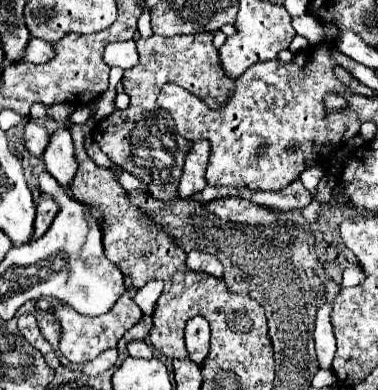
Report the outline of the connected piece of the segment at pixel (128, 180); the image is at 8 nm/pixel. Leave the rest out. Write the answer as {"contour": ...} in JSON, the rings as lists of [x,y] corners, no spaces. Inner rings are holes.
{"contour":[[[114,168],[114,172],[116,172],[116,176],[118,176],[120,184],[122,184],[128,192],[132,192],[132,190],[138,190],[138,192],[148,192],[148,186],[146,186],[142,180],[134,178],[132,174],[128,174],[128,172],[124,172],[124,170],[118,170],[118,168]]]}

